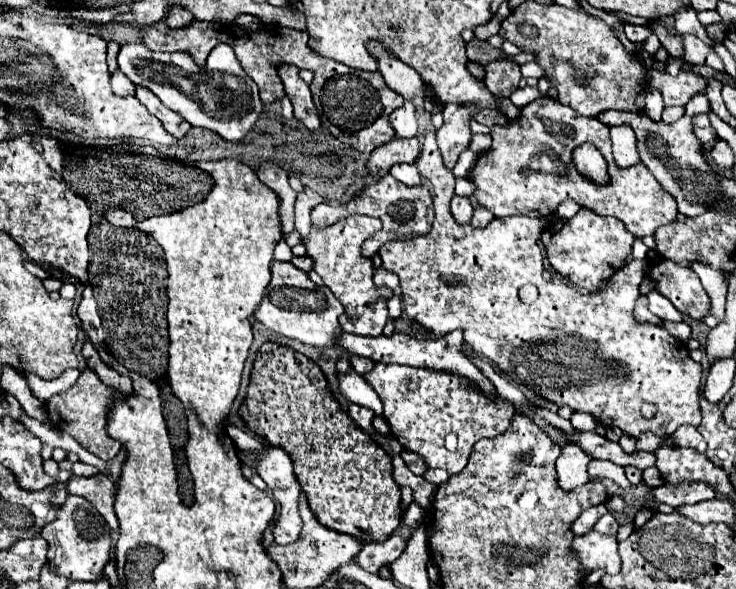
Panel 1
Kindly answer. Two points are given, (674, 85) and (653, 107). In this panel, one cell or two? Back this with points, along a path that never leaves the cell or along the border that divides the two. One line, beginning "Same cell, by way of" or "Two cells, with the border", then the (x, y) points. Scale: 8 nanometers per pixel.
Two cells, with the border (647, 86), (656, 88), (657, 90), (659, 90), (659, 92), (661, 92), (663, 102), (666, 107)

